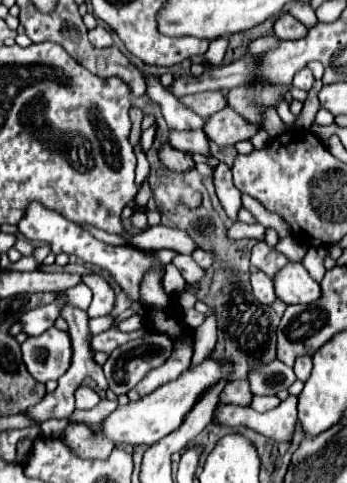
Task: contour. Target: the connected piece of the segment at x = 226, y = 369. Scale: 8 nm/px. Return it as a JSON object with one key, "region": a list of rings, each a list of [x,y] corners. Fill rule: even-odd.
{"region":[[[211,357],[195,369],[187,369],[185,373],[181,373],[179,379],[169,381],[161,389],[155,389],[153,393],[137,401],[129,401],[127,405],[119,405],[109,417],[101,421],[97,429],[93,429],[93,433],[113,441],[115,445],[147,445],[149,447],[157,443],[159,439],[163,439],[165,435],[169,435],[173,429],[177,429],[177,425],[181,425],[183,417],[189,413],[189,409],[199,399],[199,395],[211,385],[215,385],[219,379],[227,379],[229,373],[231,373],[231,365],[223,365],[215,357]]]}

